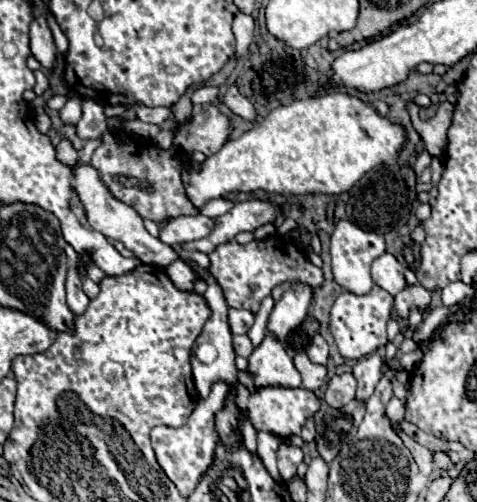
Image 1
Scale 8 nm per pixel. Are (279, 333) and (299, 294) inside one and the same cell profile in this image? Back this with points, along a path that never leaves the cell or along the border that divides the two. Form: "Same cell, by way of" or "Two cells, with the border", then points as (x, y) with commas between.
Same cell, by way of (301, 303)

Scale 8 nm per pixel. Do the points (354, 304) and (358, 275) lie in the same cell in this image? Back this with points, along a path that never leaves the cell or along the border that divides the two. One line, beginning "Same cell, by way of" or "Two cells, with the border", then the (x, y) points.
Two cells, with the border (343, 290), (356, 292), (358, 295), (367, 295), (372, 290), (372, 287), (375, 284)

